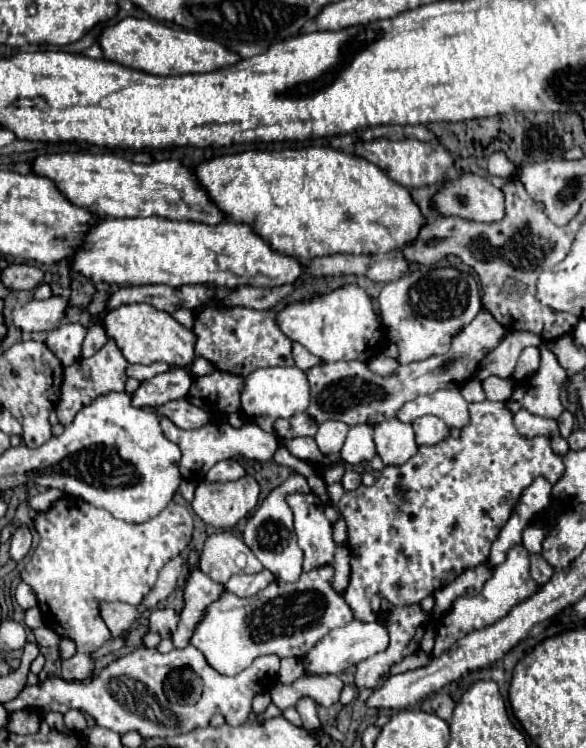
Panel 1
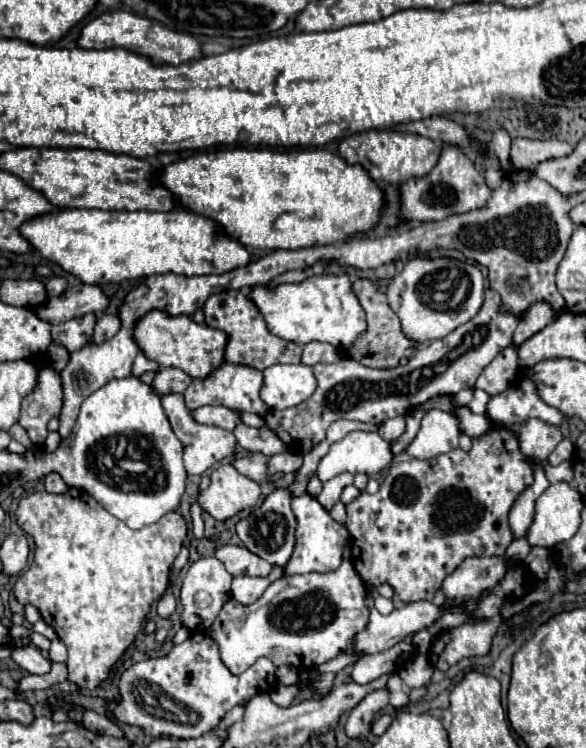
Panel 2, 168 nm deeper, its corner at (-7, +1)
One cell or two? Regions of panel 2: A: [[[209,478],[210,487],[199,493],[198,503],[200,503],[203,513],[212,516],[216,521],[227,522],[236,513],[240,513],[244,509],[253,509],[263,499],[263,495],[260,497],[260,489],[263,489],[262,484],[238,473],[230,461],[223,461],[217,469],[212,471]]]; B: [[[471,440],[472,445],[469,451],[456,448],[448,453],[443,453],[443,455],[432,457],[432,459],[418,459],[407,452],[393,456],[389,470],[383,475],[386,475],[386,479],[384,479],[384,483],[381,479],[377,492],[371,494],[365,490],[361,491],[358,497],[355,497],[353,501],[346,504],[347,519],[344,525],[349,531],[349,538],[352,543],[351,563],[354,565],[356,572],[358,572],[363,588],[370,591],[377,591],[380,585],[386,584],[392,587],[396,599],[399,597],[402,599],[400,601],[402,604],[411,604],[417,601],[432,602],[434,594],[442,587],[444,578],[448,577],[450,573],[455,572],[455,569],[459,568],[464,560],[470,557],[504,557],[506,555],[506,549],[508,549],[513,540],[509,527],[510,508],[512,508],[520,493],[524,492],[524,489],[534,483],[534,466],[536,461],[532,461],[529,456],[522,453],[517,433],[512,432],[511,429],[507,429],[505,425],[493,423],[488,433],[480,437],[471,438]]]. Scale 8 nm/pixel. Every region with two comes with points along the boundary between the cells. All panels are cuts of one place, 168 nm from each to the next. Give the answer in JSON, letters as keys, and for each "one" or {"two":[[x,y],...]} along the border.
{"A":"one","B":"one"}

